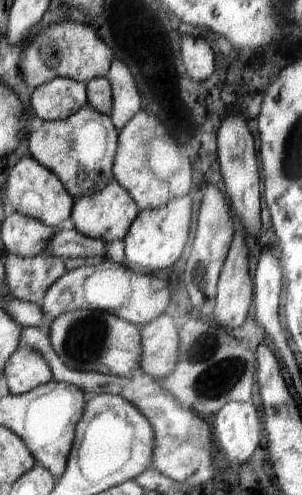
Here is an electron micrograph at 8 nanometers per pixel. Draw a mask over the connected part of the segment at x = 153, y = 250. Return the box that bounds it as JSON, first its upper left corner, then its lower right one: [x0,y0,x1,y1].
[123,194,191,274]

